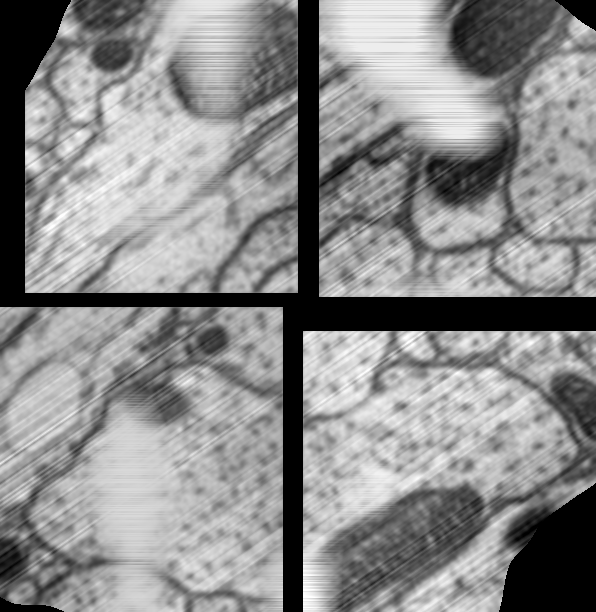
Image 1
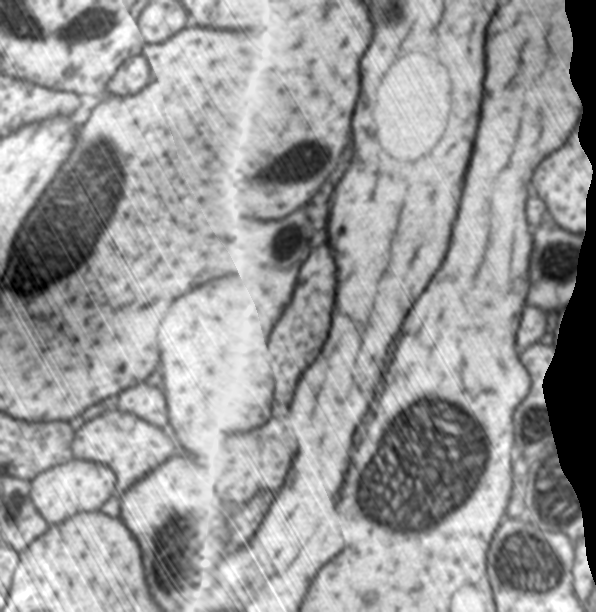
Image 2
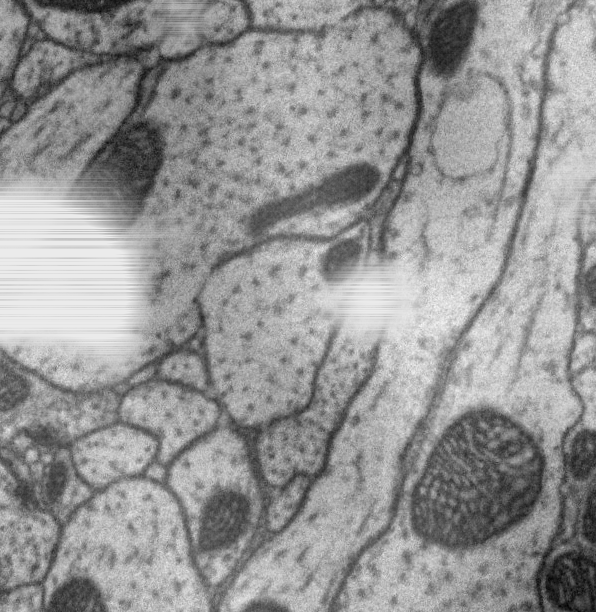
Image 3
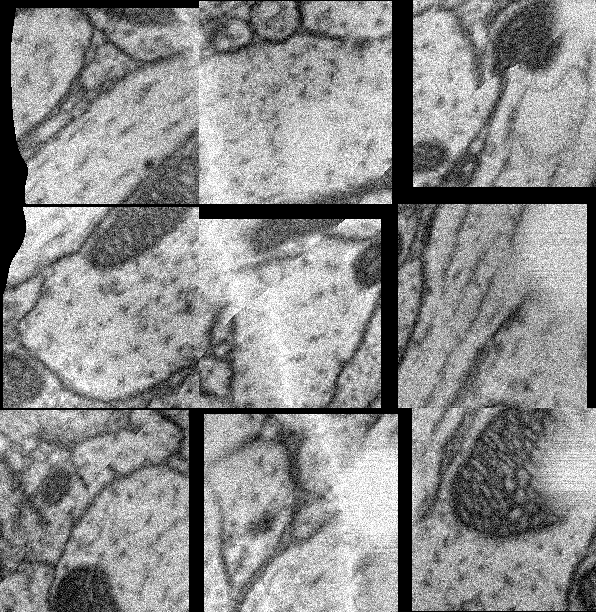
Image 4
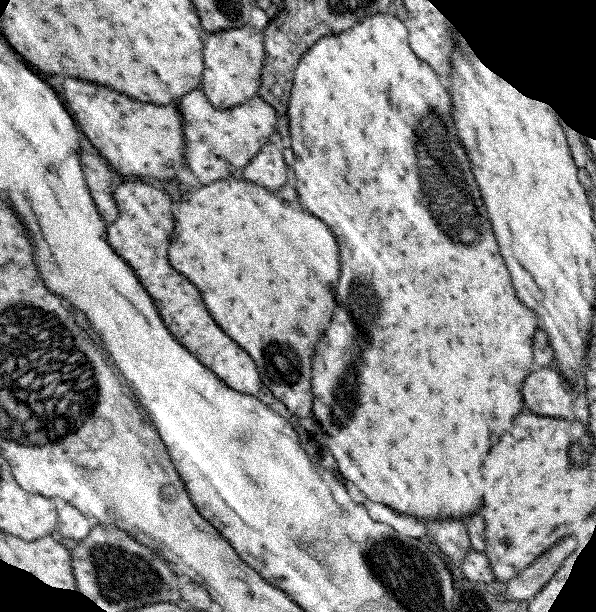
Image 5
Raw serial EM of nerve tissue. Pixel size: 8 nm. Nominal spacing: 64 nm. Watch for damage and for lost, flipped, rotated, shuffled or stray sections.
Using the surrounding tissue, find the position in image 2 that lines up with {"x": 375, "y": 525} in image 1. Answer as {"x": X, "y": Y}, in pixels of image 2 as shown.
{"x": 98, "y": 217}

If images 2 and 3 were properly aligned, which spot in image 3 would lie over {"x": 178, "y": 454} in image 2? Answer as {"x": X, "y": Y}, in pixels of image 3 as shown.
{"x": 221, "y": 417}

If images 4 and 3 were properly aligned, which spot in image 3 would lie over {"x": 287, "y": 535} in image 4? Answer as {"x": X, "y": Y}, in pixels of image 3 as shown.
{"x": 254, "y": 534}

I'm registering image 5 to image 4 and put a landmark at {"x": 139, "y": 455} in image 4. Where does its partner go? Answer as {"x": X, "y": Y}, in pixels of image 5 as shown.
{"x": 217, "y": 65}

